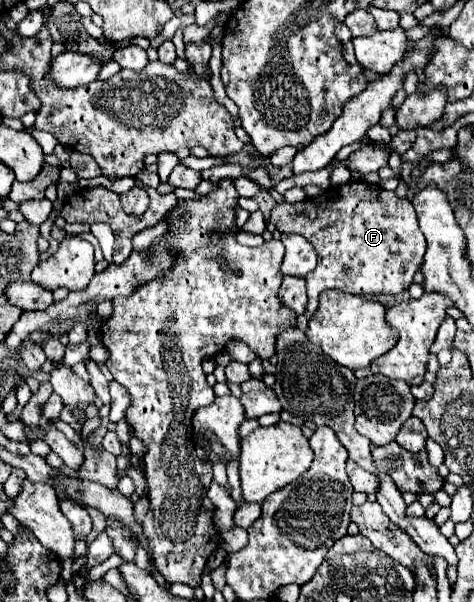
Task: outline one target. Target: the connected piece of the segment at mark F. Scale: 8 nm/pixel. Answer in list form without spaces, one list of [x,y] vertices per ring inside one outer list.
[[[350,181],[338,187],[330,187],[314,199],[304,199],[298,203],[276,203],[270,221],[280,233],[298,233],[306,237],[316,253],[318,265],[310,271],[306,279],[308,287],[308,311],[310,317],[318,309],[318,295],[326,289],[338,289],[350,295],[398,295],[414,283],[414,273],[422,265],[426,243],[418,227],[416,211],[408,199],[396,197],[394,191],[386,191],[380,185],[370,185],[366,181]]]

